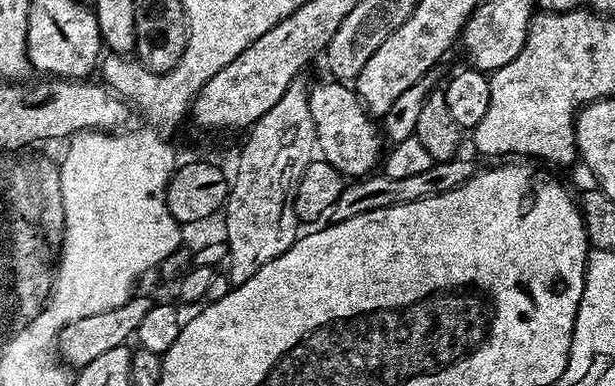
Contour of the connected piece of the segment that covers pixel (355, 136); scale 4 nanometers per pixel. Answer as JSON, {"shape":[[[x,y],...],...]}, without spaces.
{"shape":[[[328,80],[322,86],[314,85],[309,91],[311,120],[317,122],[317,150],[320,157],[331,163],[341,175],[350,179],[372,174],[383,158],[383,130],[375,123],[361,101],[356,89],[341,80]]]}

